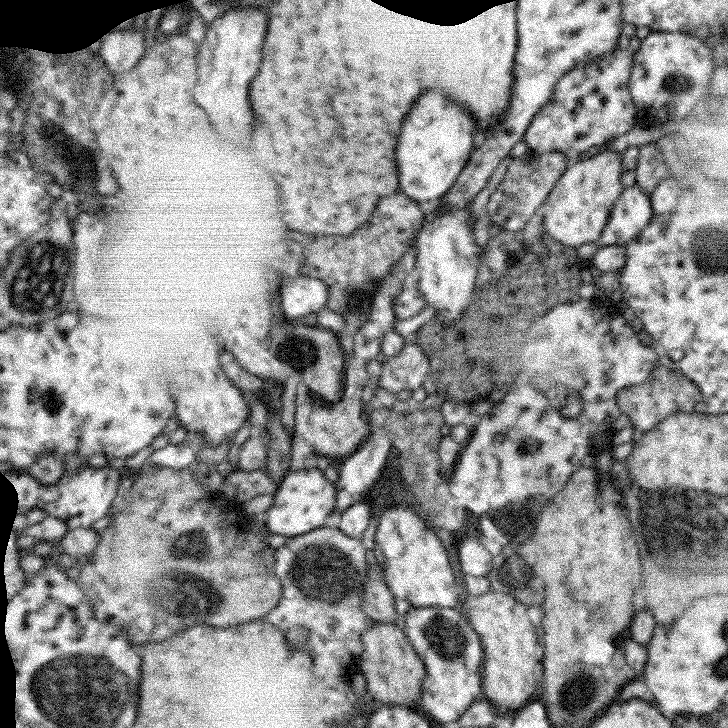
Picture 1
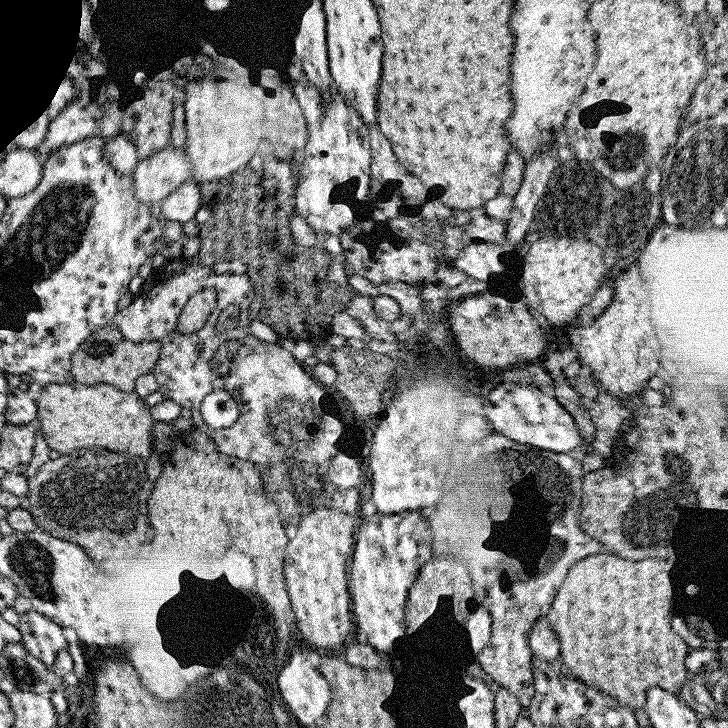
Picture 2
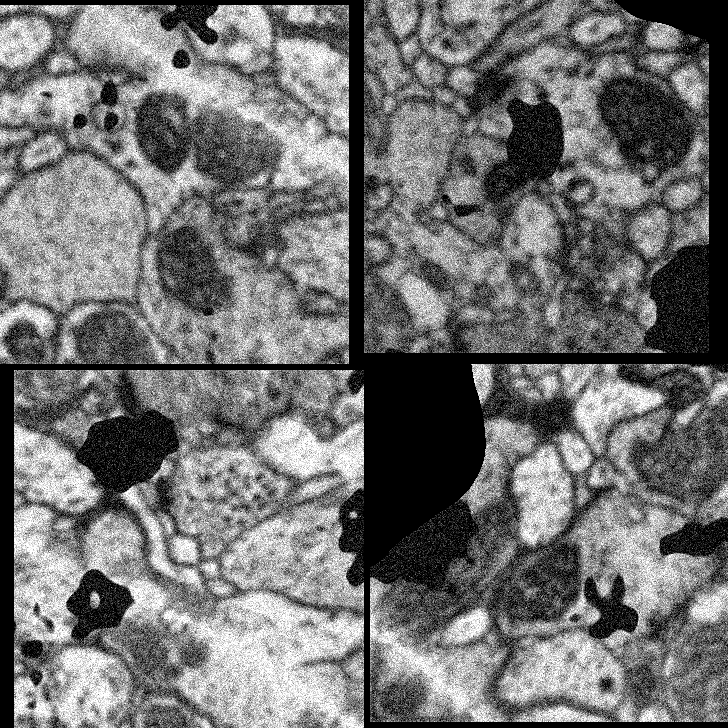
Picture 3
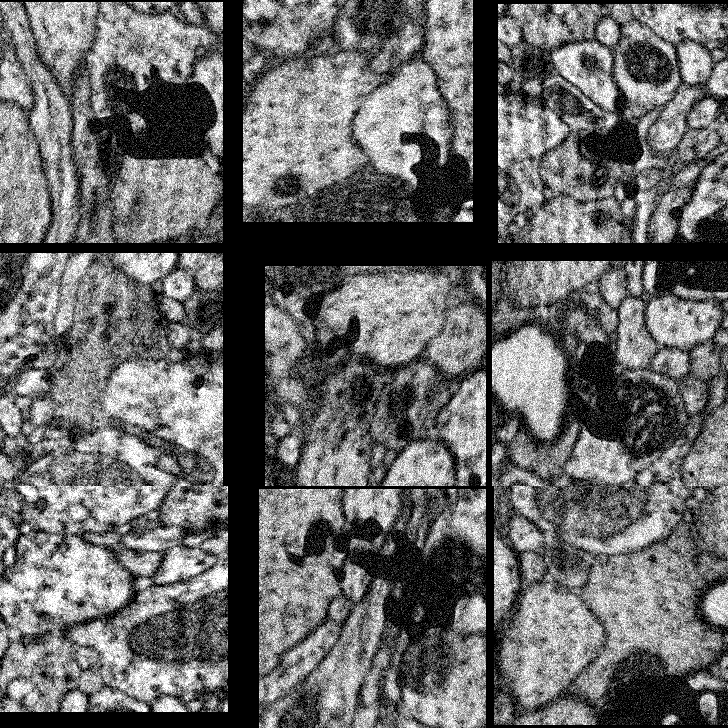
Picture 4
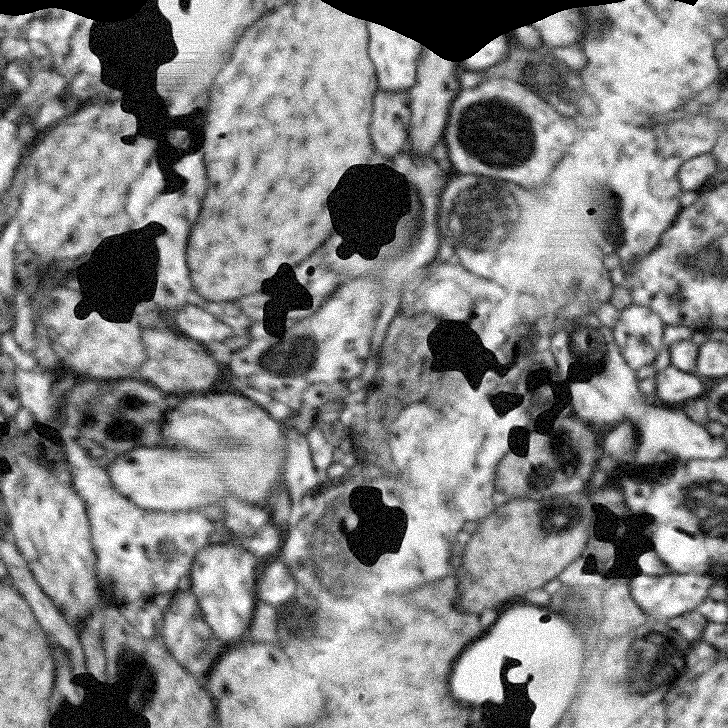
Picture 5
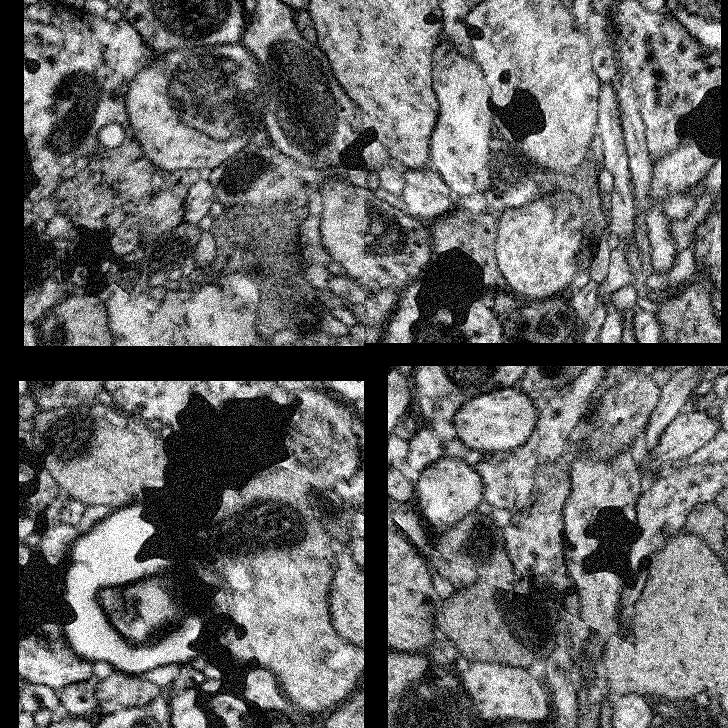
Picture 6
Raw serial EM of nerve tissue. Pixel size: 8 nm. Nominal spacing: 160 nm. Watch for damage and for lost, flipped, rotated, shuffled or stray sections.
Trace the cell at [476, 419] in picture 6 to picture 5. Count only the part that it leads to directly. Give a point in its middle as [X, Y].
[165, 479]

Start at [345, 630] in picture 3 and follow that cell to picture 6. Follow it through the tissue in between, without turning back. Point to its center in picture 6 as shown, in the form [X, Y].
[458, 154]

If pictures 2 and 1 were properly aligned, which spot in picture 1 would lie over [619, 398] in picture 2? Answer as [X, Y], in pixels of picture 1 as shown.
[229, 480]

